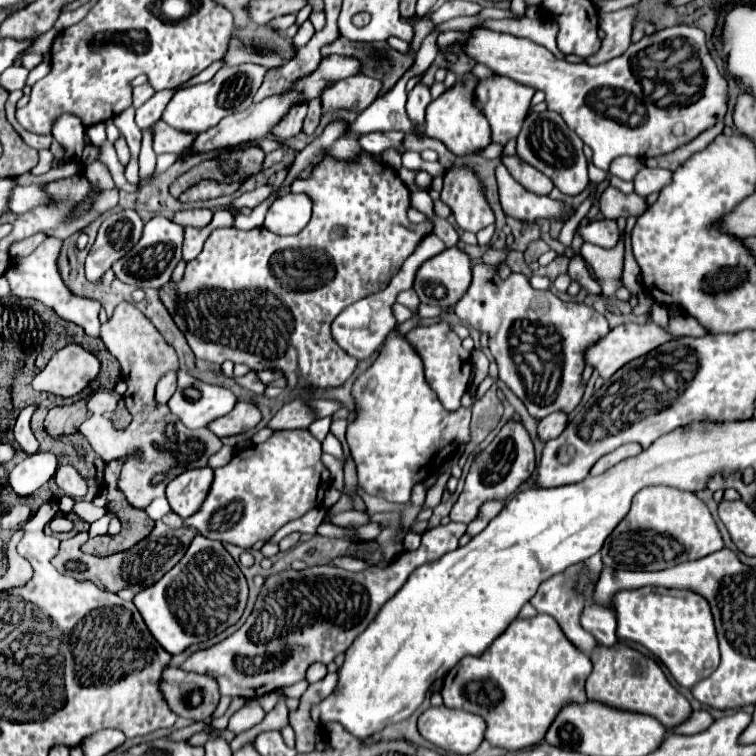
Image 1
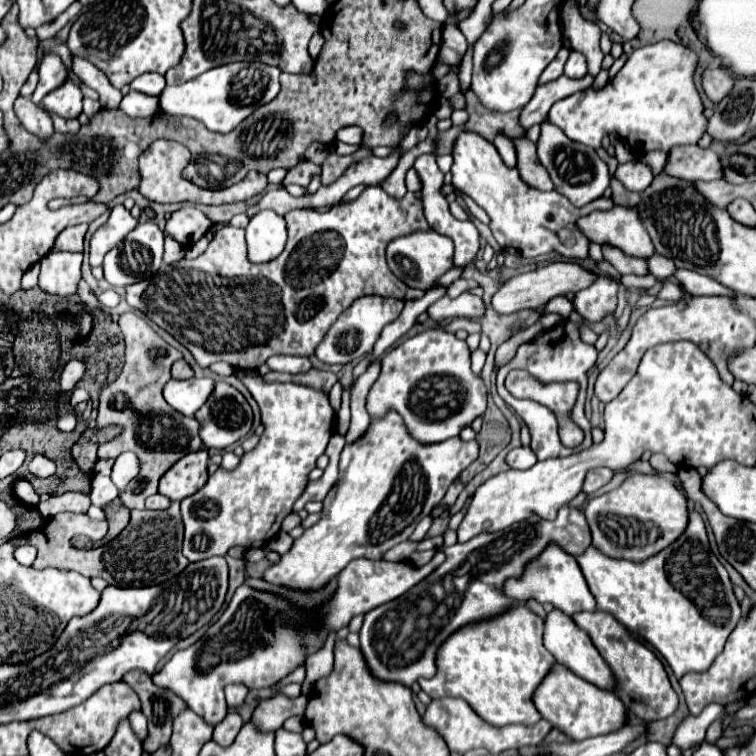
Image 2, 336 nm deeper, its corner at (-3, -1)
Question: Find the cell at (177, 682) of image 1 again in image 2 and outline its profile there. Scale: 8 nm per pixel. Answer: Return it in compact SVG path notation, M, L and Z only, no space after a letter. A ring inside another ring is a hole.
M139 669L125 673L123 683L127 683L139 695L141 711L149 721L149 735L143 741L143 751L155 753L159 747L169 743L171 719L187 705L179 697L171 695L171 691L155 687L151 683L151 677Z

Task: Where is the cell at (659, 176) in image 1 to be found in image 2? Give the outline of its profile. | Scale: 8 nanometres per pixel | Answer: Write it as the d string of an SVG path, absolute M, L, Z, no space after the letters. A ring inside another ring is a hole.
M629 161L617 167L615 177L629 189L629 191L645 191L645 187L651 185L653 179L653 171L647 163L643 161Z

